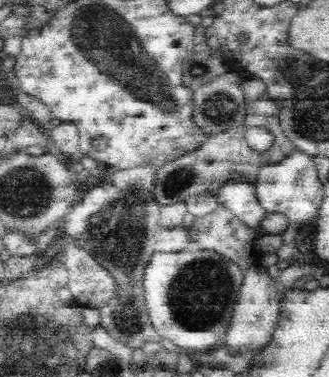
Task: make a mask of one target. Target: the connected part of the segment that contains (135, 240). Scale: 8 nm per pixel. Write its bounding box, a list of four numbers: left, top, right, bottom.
[64,162,191,349]

